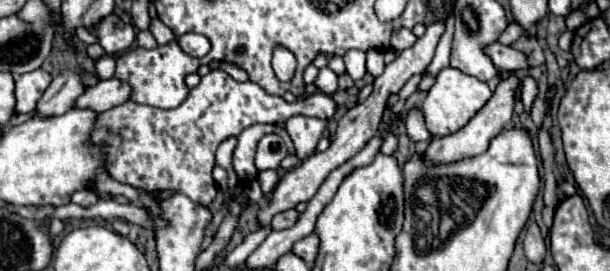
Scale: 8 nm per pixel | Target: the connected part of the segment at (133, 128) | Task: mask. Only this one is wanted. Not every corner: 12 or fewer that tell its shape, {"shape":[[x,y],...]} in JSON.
{"shape":[[212,69],[178,109],[100,113],[116,181],[210,205],[214,153],[254,123],[330,119]]}

